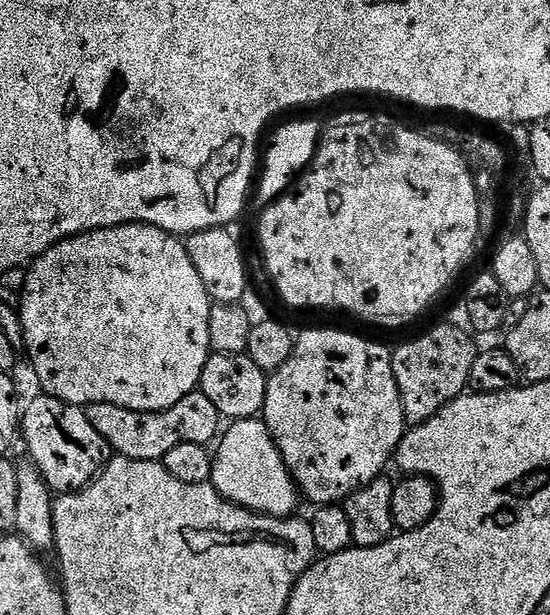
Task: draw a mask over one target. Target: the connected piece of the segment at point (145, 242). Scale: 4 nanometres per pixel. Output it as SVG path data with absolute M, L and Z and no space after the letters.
M138 222L117 224L113 228L95 228L91 232L81 232L54 244L48 252L42 252L27 270L27 281L23 284L23 301L18 301L17 311L23 323L25 353L31 359L31 368L43 387L40 389L46 395L80 406L112 404L138 412L160 412L169 410L169 406L177 406L181 398L198 389L201 370L205 370L205 362L213 355L209 342L209 314L213 301L205 290L205 282L201 282L197 269L193 267L193 262L189 262L186 243L178 235L152 224Z

